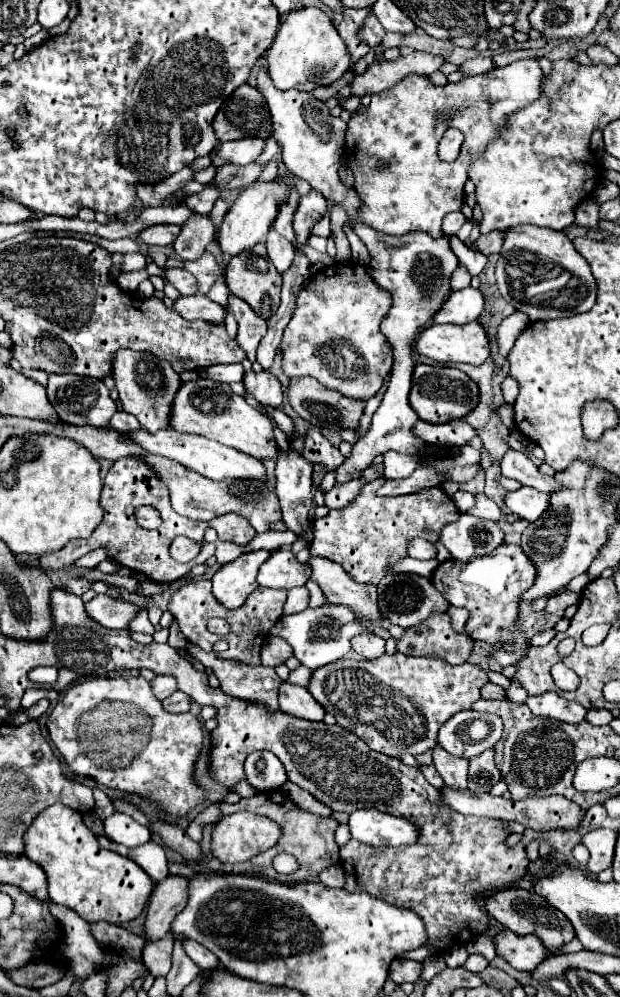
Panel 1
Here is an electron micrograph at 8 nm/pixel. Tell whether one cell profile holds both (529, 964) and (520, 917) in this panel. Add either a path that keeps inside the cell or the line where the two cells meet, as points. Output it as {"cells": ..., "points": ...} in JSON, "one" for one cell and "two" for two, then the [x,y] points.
{"cells":"two","points":[[500,927],[506,927],[507,929],[510,929],[512,930],[512,932],[515,932],[519,935],[535,934],[544,943],[544,946],[547,949]]}

